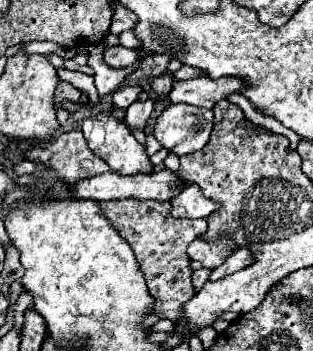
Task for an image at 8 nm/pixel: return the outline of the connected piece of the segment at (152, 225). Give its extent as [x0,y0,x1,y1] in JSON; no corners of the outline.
[100,198,208,320]

